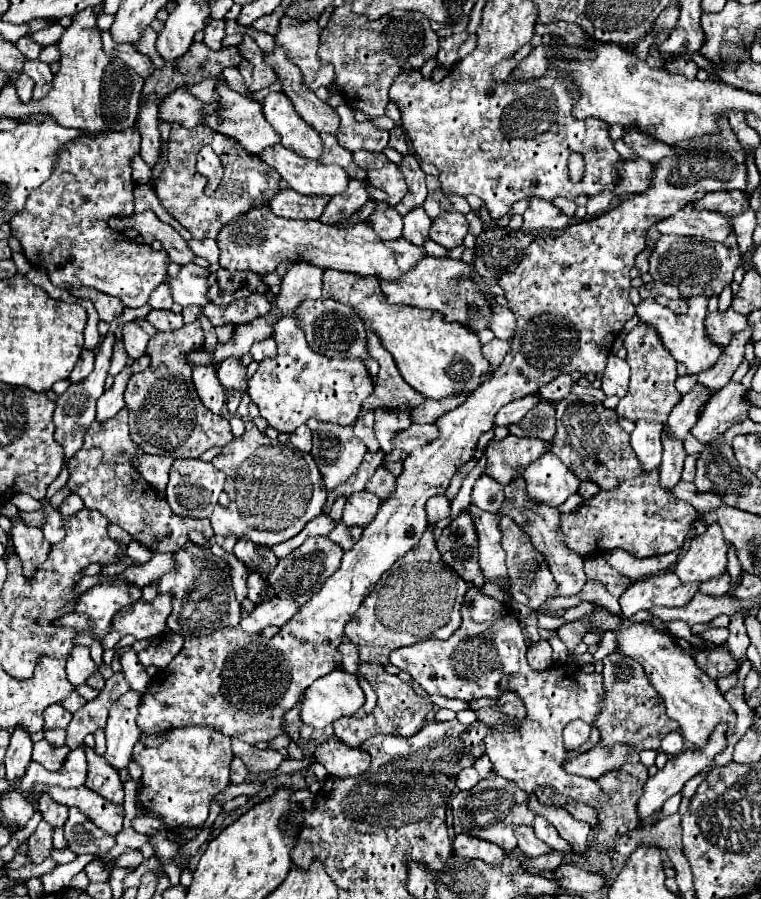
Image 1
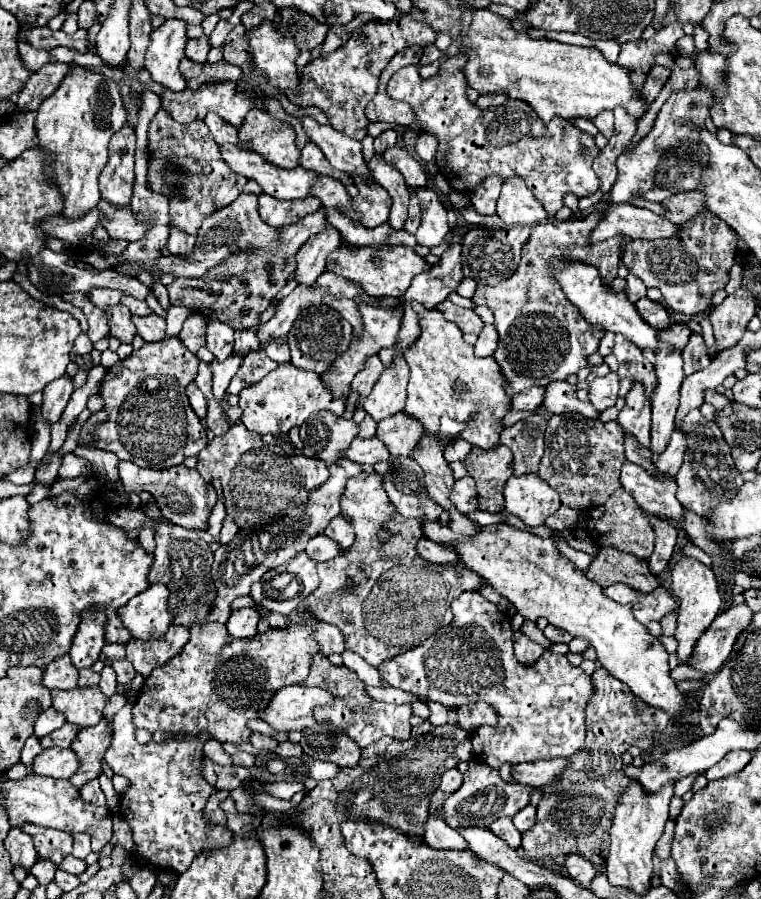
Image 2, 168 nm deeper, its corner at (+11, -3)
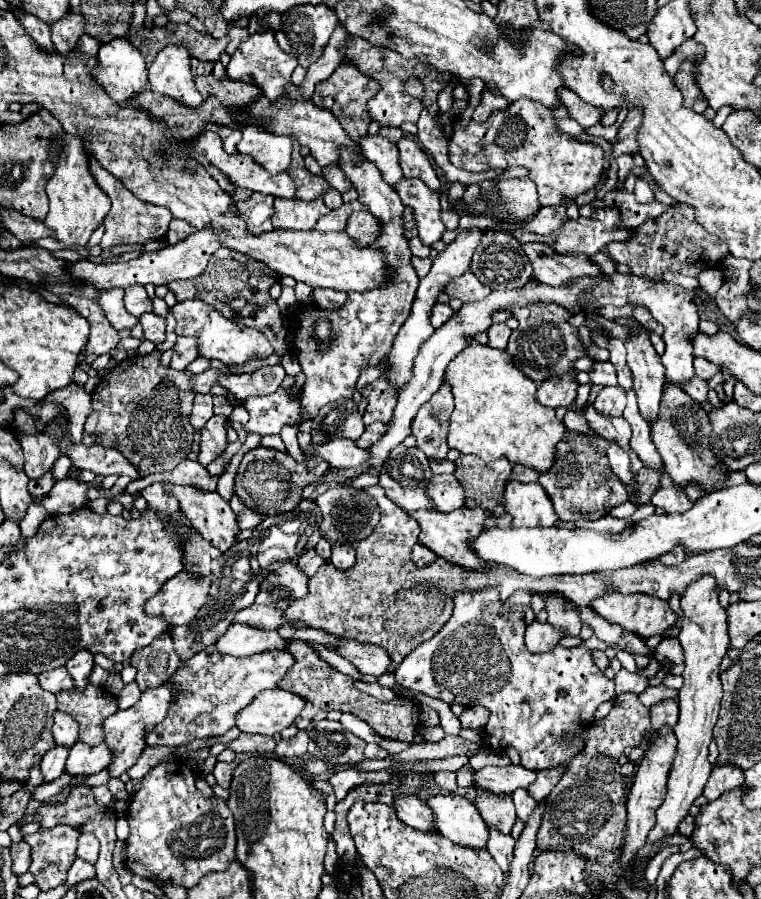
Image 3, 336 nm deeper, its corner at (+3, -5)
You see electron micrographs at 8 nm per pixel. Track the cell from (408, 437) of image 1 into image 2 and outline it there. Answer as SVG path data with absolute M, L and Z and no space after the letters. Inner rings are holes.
M354 438L352 446L344 450L344 458L356 462L356 464L376 464L376 462L388 462L388 448L378 438Z

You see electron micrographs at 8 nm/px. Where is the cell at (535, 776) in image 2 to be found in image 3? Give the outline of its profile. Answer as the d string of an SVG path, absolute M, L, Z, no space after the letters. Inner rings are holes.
M486 766L474 772L474 786L482 790L490 790L496 794L512 794L516 788L528 788L536 780L536 770L528 770L524 766Z

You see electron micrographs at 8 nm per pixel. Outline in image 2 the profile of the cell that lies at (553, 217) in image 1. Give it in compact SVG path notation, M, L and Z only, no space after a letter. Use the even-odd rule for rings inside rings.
M510 178L508 182L502 184L496 214L506 224L522 224L522 226L536 226L548 220L544 208L528 190L522 178Z

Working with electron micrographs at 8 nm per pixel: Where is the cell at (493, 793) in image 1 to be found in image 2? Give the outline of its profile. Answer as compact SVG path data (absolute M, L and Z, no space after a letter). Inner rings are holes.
M472 758L468 764L470 764L470 768L464 774L462 786L444 800L444 820L448 822L448 826L470 828L470 826L480 824L480 826L488 828L496 818L512 816L512 814L520 812L524 806L528 806L530 790L532 790L530 786L504 782L500 778L498 770L492 770L484 760Z

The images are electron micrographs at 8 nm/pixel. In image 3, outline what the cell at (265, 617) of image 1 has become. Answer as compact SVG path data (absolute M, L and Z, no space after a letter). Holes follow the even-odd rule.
M232 624L228 632L216 642L216 648L232 656L252 656L268 648L284 649L289 639L278 636L278 632L264 632L248 624Z

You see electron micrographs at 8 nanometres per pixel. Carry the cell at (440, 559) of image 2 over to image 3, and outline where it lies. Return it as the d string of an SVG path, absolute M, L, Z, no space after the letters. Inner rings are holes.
M416 544L414 550L412 550L412 560L414 560L416 564L420 564L420 568L422 568L422 566L432 564L432 562L436 560L436 554L434 554L430 548L426 548L424 544Z

